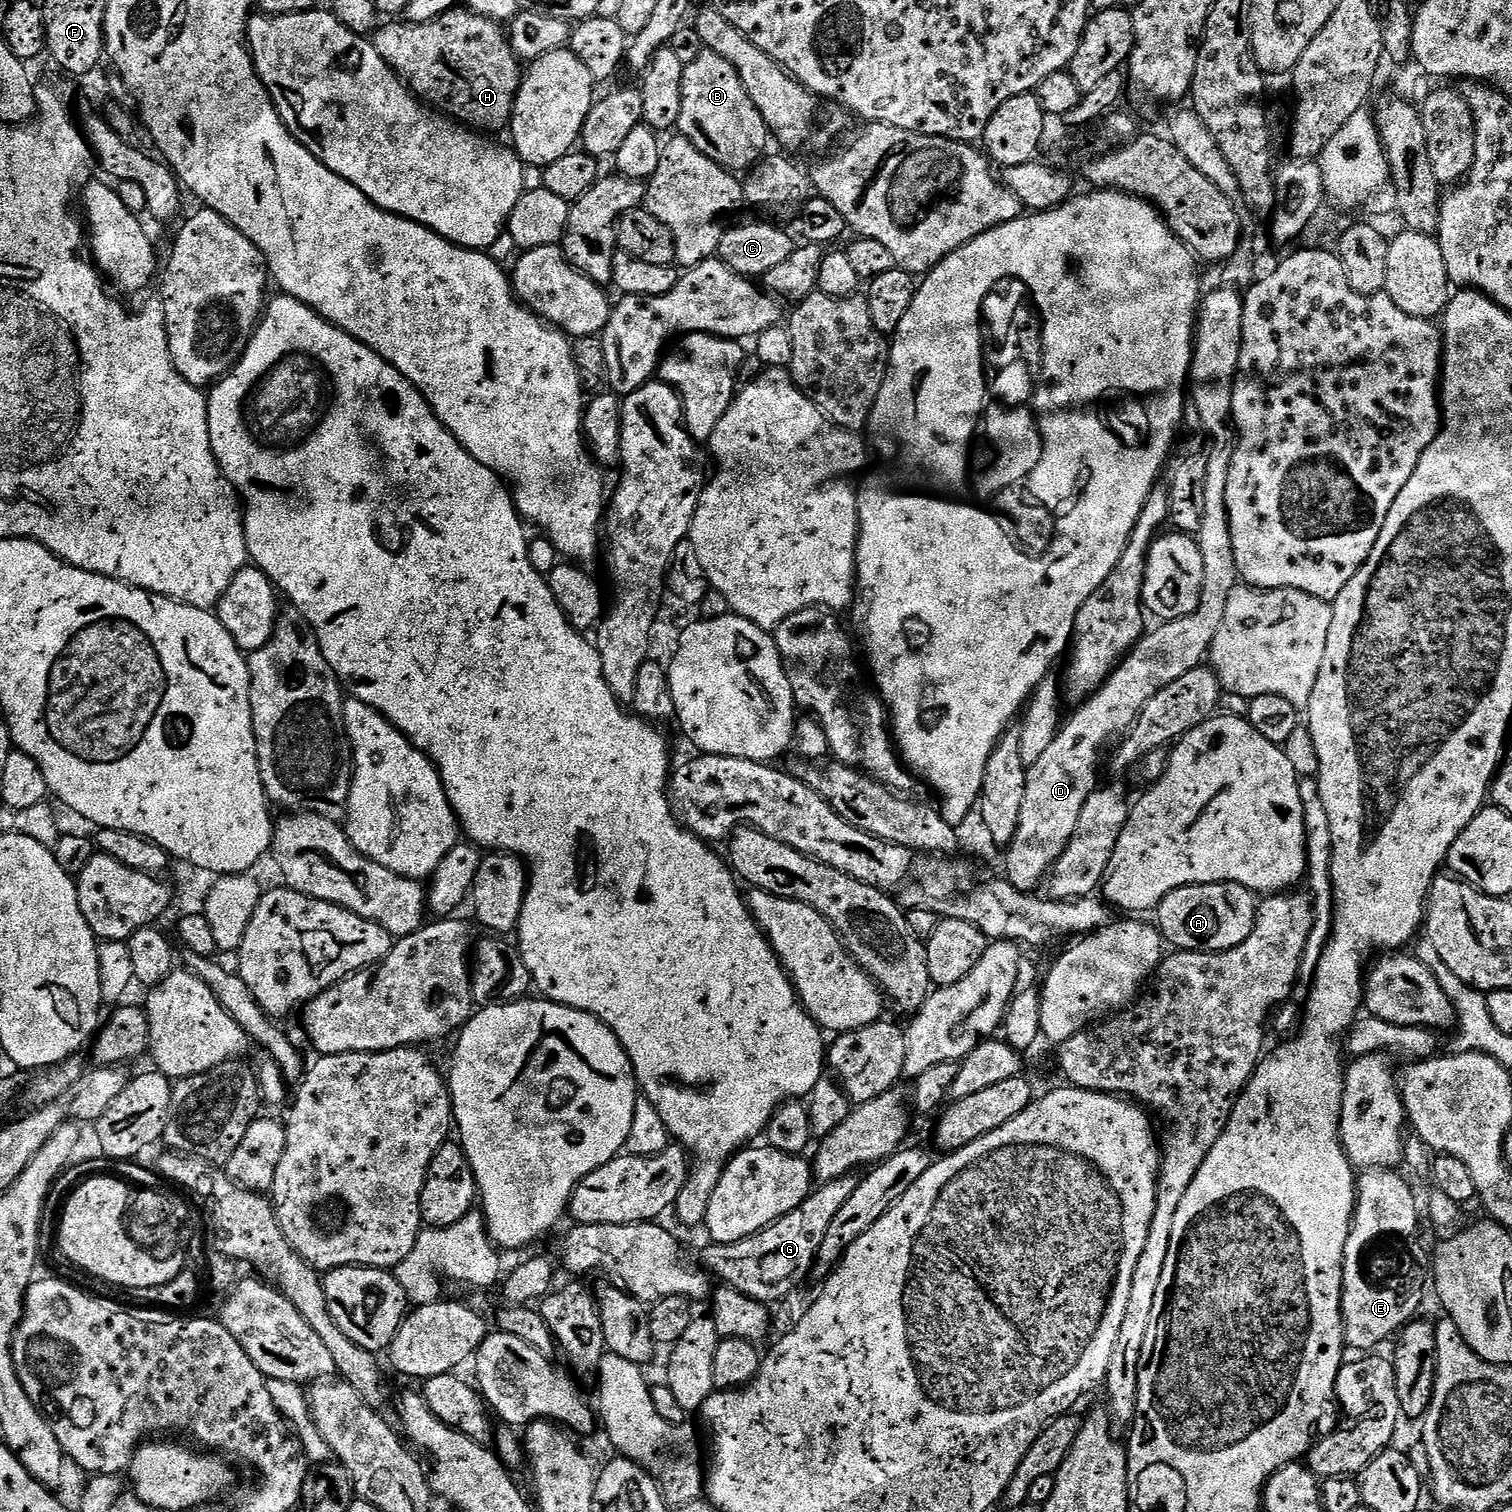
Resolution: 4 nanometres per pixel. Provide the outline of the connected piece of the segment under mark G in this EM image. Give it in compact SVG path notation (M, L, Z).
M849 1174L825 1181L790 1214L784 1215L770 1227L736 1243L712 1244L699 1253L699 1263L709 1275L719 1278L727 1287L736 1288L767 1304L786 1297L815 1267L818 1250L835 1215L857 1189L858 1178Z

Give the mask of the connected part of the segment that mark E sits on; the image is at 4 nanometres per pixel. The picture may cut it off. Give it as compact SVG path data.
M1370 1168L1370 1169L1367 1169L1367 1171L1365 1171L1363 1175L1359 1177L1359 1180L1358 1180L1358 1189L1356 1192L1356 1214L1352 1218L1352 1230L1350 1234L1348 1235L1348 1242L1346 1244L1346 1250L1344 1251L1344 1303L1342 1307L1344 1309L1344 1338L1345 1338L1347 1347L1349 1349L1352 1349L1352 1348L1372 1348L1368 1350L1378 1349L1376 1347L1378 1347L1379 1344L1383 1342L1383 1340L1390 1339L1392 1335L1393 1335L1392 1336L1392 1339L1393 1339L1393 1337L1395 1337L1397 1333L1399 1333L1401 1329L1403 1329L1404 1325L1409 1323L1409 1321L1411 1321L1413 1317L1415 1317L1417 1313L1419 1313L1416 1311L1419 1310L1420 1303L1422 1303L1424 1300L1424 1279L1426 1279L1427 1276L1429 1279L1429 1276L1430 1276L1430 1252L1427 1252L1427 1250L1424 1249L1424 1240L1422 1237L1420 1237L1420 1216L1422 1220L1422 1208L1421 1208L1421 1205L1420 1205L1420 1208L1418 1205L1416 1205L1416 1196L1414 1193L1412 1193L1411 1186L1408 1185L1407 1182L1404 1181L1403 1178L1400 1177L1398 1173L1399 1171L1393 1170L1391 1168Z

